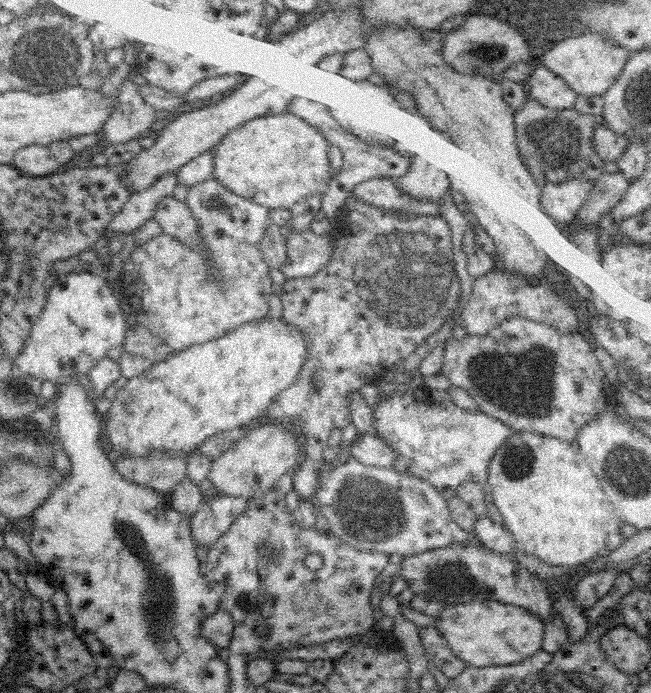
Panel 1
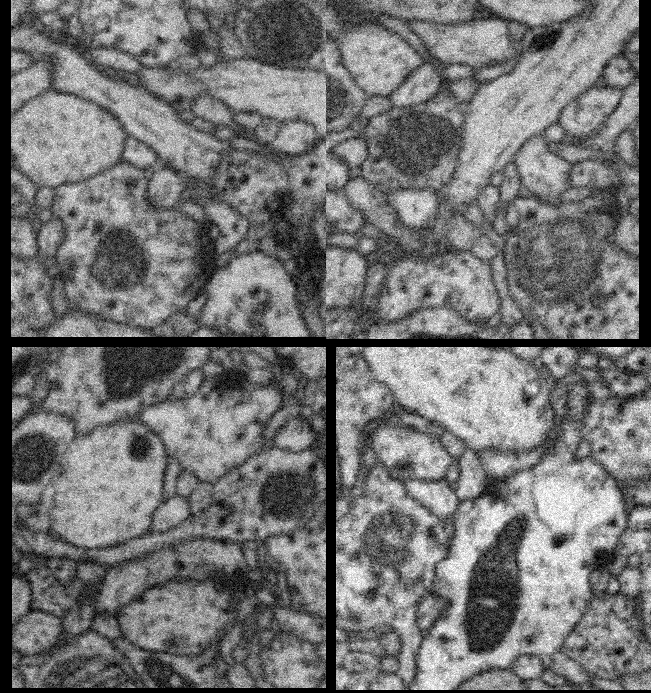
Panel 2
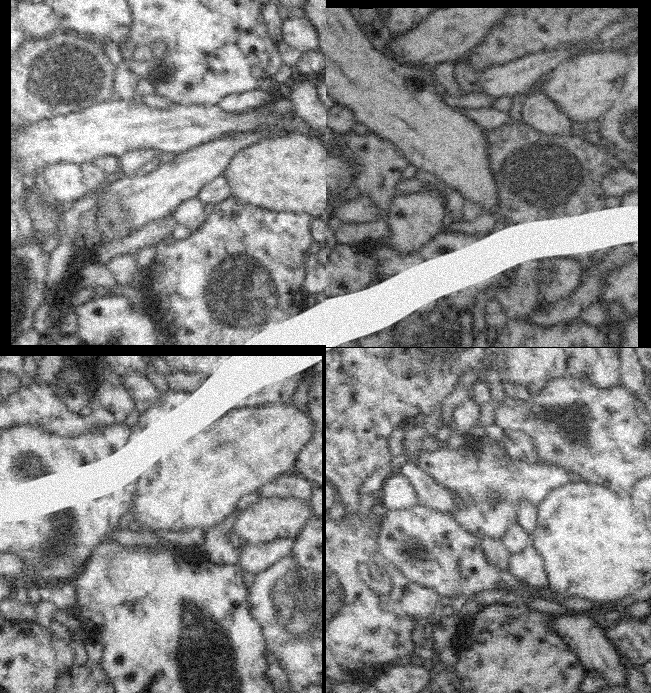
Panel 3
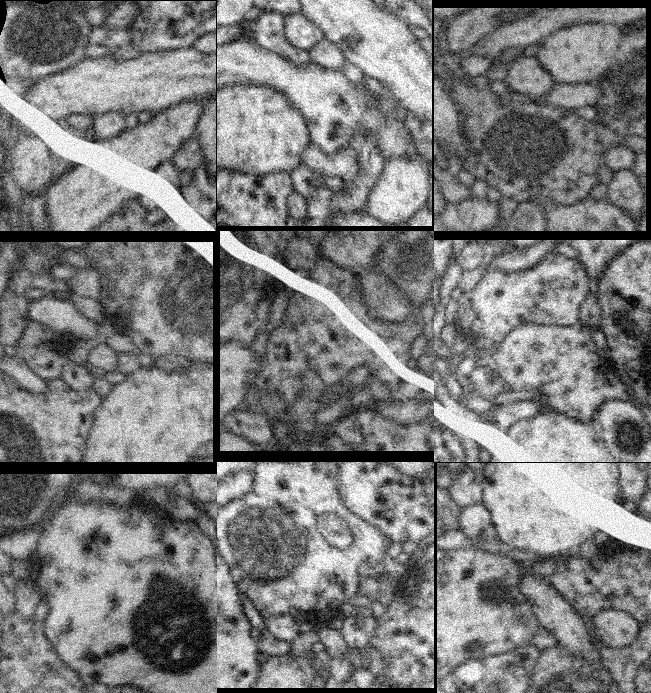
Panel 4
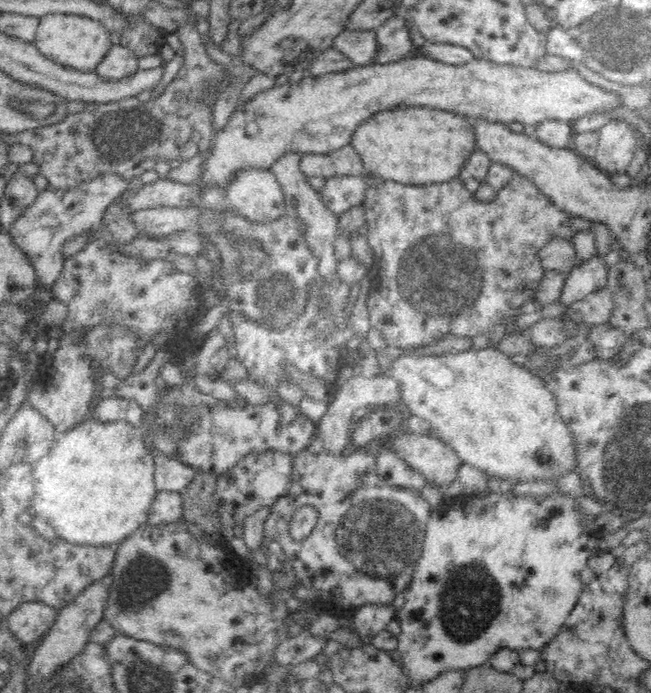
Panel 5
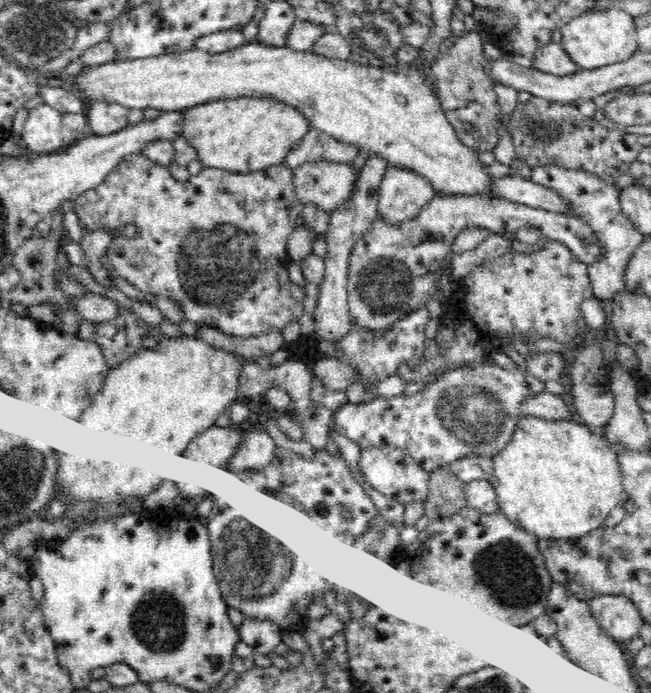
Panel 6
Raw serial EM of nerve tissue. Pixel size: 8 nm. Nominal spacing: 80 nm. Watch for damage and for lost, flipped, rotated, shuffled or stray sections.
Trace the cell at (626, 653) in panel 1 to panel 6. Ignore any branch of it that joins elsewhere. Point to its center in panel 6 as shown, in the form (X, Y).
(617, 617)

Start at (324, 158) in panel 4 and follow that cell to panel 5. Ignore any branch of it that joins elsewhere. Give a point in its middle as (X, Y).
(344, 161)

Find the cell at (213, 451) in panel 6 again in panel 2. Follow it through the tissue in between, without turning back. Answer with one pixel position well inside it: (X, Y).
(408, 455)

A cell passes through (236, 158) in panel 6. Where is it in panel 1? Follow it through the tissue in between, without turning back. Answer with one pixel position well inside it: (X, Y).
(275, 161)

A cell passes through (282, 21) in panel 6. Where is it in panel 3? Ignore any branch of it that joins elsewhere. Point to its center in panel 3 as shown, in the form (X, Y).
(304, 99)

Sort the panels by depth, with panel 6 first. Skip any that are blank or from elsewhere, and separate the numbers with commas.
6, 5, 4, 3, 2, 1

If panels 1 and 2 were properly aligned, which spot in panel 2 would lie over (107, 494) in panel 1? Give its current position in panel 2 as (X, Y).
(545, 477)

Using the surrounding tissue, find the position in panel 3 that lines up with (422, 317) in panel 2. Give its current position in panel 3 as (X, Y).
(578, 381)

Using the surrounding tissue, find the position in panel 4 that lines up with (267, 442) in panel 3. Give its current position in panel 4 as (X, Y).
(226, 376)

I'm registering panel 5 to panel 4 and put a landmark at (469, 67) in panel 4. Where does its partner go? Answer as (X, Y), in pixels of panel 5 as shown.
(173, 57)

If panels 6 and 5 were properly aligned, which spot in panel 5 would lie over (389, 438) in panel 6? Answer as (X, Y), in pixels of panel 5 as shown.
(258, 448)

